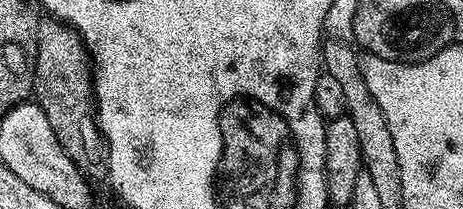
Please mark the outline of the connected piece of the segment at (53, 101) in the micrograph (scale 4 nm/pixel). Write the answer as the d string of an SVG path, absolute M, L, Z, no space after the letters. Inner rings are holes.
M43 20L39 23L33 98L45 112L45 116L61 144L61 148L71 157L73 164L77 164L79 169L88 176L94 175L94 170L102 171L105 166L105 143L95 113L93 63L87 45L83 42L82 33L71 26L66 26L64 22Z

